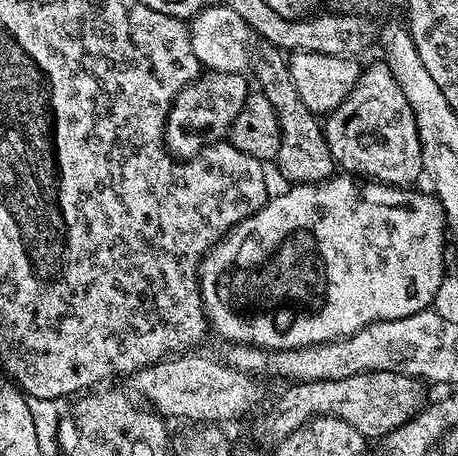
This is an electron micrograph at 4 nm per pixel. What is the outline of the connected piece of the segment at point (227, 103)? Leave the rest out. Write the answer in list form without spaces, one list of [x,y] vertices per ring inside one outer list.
[[[204,71],[195,77],[186,88],[177,94],[167,115],[167,125],[163,131],[163,142],[172,156],[190,160],[198,156],[203,148],[218,144],[231,131],[233,118],[241,114],[249,95],[246,75],[238,72]]]

